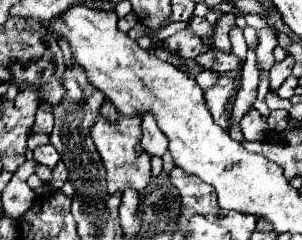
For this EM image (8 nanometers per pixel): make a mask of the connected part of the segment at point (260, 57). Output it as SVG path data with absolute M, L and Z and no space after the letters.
M273 27L257 31L257 65L259 69L271 69L273 65L273 49L277 47L277 33Z

